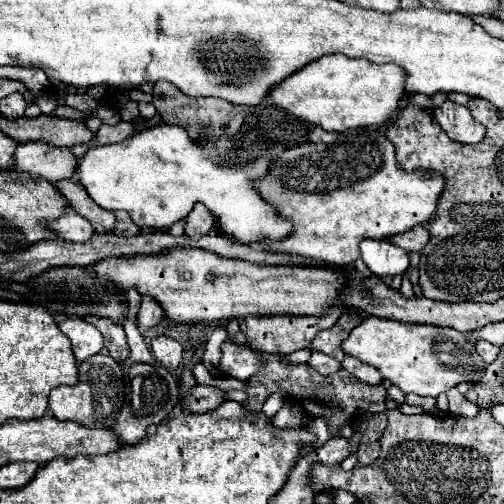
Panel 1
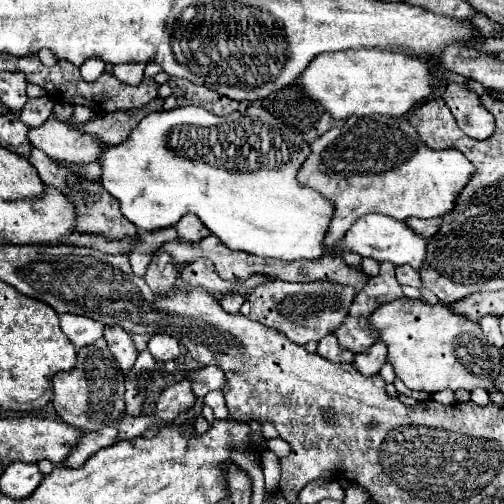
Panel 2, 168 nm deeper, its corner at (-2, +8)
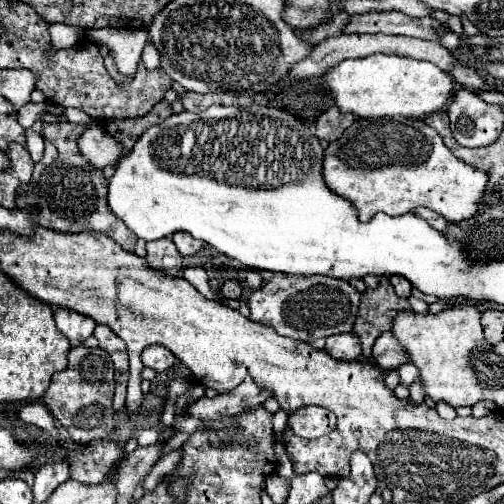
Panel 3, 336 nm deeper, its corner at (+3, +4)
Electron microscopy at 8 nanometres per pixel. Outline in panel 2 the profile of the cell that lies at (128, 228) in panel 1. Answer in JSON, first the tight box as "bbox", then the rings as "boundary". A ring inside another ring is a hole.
{"bbox":[64,174,138,240],"boundary":[[[76,174],[80,186],[66,186],[64,188],[64,196],[74,204],[76,208],[76,224],[74,224],[74,232],[84,232],[84,234],[100,234],[108,240],[122,240],[122,238],[130,238],[130,236],[136,236],[138,230],[136,226],[126,220],[120,212],[120,206],[116,204],[116,198],[110,196],[102,186],[100,182],[90,182],[88,178]]]}

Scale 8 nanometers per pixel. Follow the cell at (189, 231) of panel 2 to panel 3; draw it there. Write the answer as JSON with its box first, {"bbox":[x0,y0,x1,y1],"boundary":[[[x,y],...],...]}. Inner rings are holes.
{"bbox":[173,232,203,256],"boundary":[[[177,232],[177,234],[173,234],[173,242],[175,242],[175,246],[177,246],[177,250],[179,250],[181,256],[195,254],[195,252],[199,252],[199,250],[203,248],[203,242],[201,242],[201,240],[195,240],[195,238],[193,238],[191,234],[187,234],[187,232]]]}

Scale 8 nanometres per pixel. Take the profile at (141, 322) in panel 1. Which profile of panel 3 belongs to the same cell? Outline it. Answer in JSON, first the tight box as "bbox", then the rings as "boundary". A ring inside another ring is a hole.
{"bbox":[147,238,183,276],"boundary":[[[161,238],[155,242],[147,242],[147,264],[153,270],[165,272],[169,276],[181,276],[183,256],[177,252],[171,238]]]}

